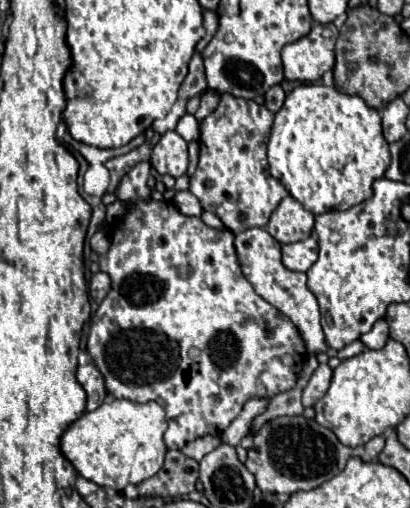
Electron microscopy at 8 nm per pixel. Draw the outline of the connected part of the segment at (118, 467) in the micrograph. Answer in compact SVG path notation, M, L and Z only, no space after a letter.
M109 398L97 410L85 412L67 428L61 438L61 450L83 478L101 488L121 492L127 484L139 484L161 470L167 452L163 442L165 430L165 410L157 402L141 404Z

